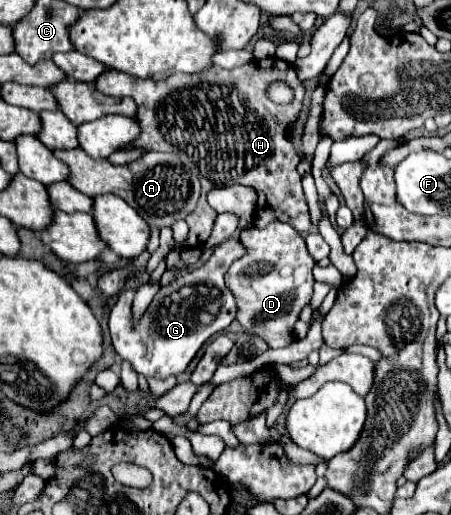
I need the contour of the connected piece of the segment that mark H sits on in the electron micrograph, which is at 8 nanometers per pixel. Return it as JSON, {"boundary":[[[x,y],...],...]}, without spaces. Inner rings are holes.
{"boundary":[[[267,57],[267,59],[255,59],[249,61],[243,67],[235,69],[221,69],[221,67],[209,67],[201,71],[199,75],[171,75],[171,79],[165,81],[151,81],[151,79],[137,79],[133,75],[121,73],[121,71],[105,71],[101,79],[95,79],[93,83],[97,91],[109,97],[131,97],[137,103],[137,123],[141,123],[141,135],[137,137],[137,143],[129,143],[129,147],[121,149],[143,149],[143,151],[177,151],[183,163],[193,163],[197,167],[197,175],[201,175],[201,197],[197,203],[197,209],[187,215],[187,225],[189,225],[189,235],[183,243],[183,247],[199,247],[207,241],[213,229],[215,221],[215,211],[207,203],[207,193],[217,185],[227,187],[231,183],[241,183],[255,187],[259,193],[259,211],[255,219],[255,227],[265,227],[267,225],[267,209],[271,207],[273,213],[277,213],[277,219],[289,221],[297,231],[307,233],[311,229],[311,219],[309,219],[309,207],[303,197],[301,189],[301,177],[297,173],[297,163],[299,163],[299,153],[293,149],[291,141],[287,139],[287,127],[295,121],[301,101],[305,95],[305,89],[301,81],[297,79],[295,67],[287,61],[281,61],[277,57]],[[283,81],[293,89],[293,101],[287,105],[277,105],[271,99],[265,97],[265,89],[275,83]]]}

